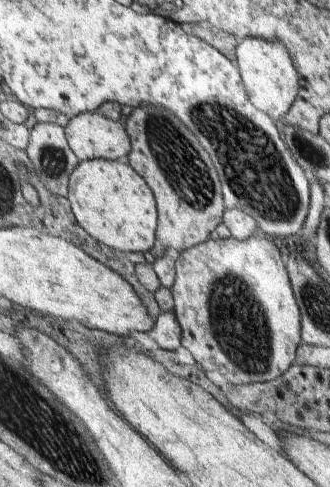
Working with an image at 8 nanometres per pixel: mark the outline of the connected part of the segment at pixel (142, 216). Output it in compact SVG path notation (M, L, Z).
M97 158L80 162L71 174L67 196L76 220L99 243L125 253L145 253L159 247L159 213L155 193L145 177L133 169L128 158Z

